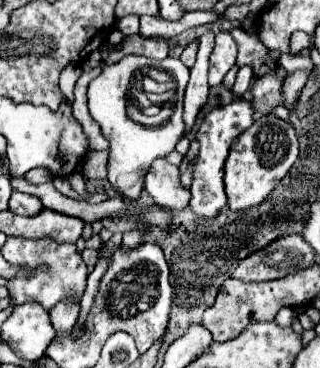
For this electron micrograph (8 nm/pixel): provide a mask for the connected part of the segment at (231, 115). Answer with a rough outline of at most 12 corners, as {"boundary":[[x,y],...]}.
{"boundary":[[246,98],[202,120],[190,206],[216,216],[226,204],[224,160],[254,122]]}

